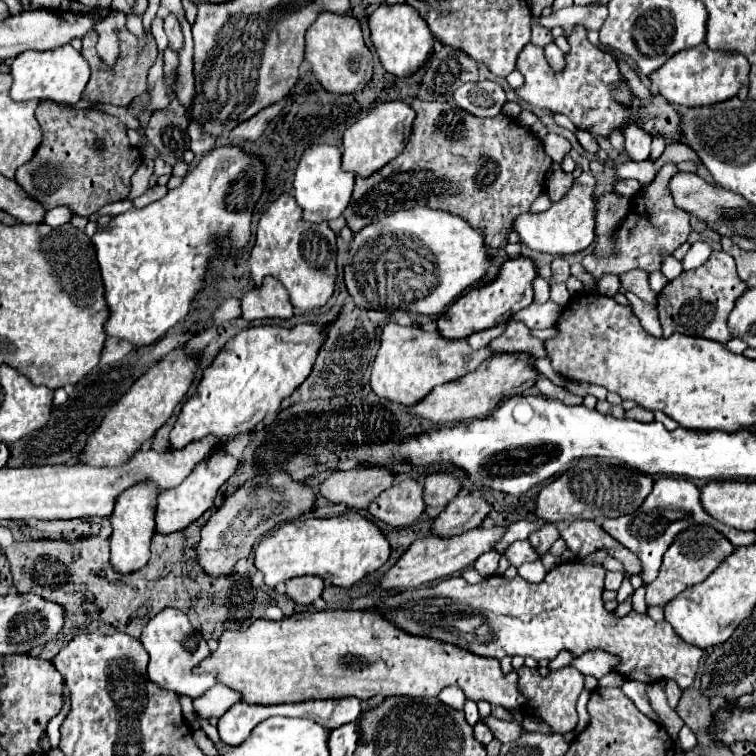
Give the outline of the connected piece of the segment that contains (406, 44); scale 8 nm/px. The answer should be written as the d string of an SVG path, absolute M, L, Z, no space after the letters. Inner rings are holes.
M380 4L368 18L372 44L380 56L386 72L394 76L412 76L432 54L434 36L430 34L426 22L408 4Z

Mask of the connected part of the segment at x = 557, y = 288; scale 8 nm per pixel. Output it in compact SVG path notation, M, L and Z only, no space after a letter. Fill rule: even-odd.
M555 283L550 287L550 299L560 306L565 306L571 299L565 283Z

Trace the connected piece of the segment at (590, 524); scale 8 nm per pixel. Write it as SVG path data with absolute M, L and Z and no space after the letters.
M574 520L566 526L562 526L560 534L562 534L566 546L578 558L584 558L596 550L606 550L610 556L614 556L618 562L622 562L622 566L628 574L640 574L640 570L642 570L636 554L628 552L626 546L622 546L610 534L606 534L602 530L602 526L594 520Z

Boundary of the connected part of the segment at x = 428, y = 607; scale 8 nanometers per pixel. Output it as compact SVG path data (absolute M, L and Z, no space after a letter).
M562 562L554 566L546 578L538 584L530 584L524 578L516 576L512 580L504 576L484 578L480 584L468 584L462 576L452 576L440 580L436 586L420 586L414 590L404 590L386 598L376 610L382 612L388 620L396 622L400 628L414 636L428 636L442 642L456 644L464 650L470 650L480 656L490 656L502 660L504 656L532 656L536 660L554 660L558 652L566 650L572 656L582 656L588 650L604 650L618 658L612 666L612 672L632 680L632 678L676 678L674 682L680 690L686 690L698 670L698 662L702 658L702 650L698 646L686 644L680 636L674 634L668 622L654 622L648 614L640 614L630 610L626 616L616 616L604 608L602 588L604 588L604 570L600 566L588 566L580 562Z

